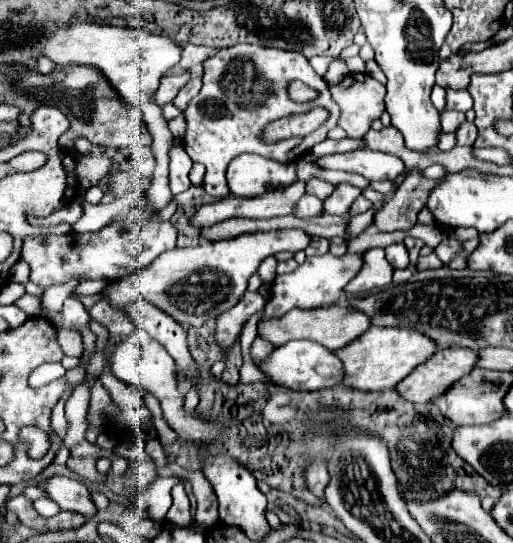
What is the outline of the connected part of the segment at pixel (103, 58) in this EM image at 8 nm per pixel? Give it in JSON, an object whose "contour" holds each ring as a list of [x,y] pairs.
{"contour":[[[75,23],[63,29],[57,29],[49,37],[45,37],[45,43],[41,45],[41,53],[49,57],[55,65],[91,65],[99,69],[109,85],[131,105],[137,107],[145,121],[147,129],[153,135],[153,155],[157,161],[153,183],[149,189],[151,203],[161,209],[167,205],[171,191],[169,191],[169,151],[173,147],[173,135],[167,127],[167,121],[161,115],[161,109],[155,105],[155,89],[159,85],[159,79],[165,71],[175,67],[179,63],[181,49],[167,37],[151,35],[145,29],[131,29],[131,27],[109,27],[109,25],[95,25],[95,23]]]}

